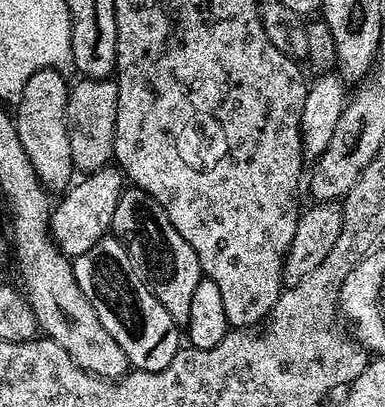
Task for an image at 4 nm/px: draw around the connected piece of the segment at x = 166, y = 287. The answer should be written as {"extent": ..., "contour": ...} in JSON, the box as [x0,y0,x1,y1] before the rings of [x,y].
{"extent":[110,190,202,325],"contour":[[[121,190],[110,231],[126,249],[140,278],[166,309],[166,313],[170,313],[177,325],[187,324],[190,300],[194,298],[194,288],[198,286],[202,272],[194,249],[190,249],[190,245],[182,241],[182,233],[178,233],[178,229],[170,225],[170,217],[166,217],[164,207],[158,205],[158,201],[154,201],[154,197],[150,197],[145,191]]]}

